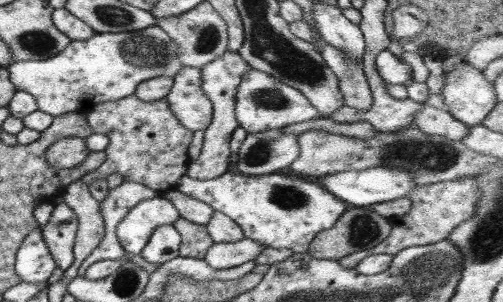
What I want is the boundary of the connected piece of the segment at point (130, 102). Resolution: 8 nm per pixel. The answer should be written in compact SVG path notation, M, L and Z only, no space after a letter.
M133 94L116 101L107 101L95 105L86 114L86 121L94 133L108 136L109 144L105 148L106 158L101 166L80 179L85 185L119 173L127 182L139 183L162 193L174 189L181 176L186 174L191 162L188 148L194 130L185 128L179 122L164 98L143 102Z

